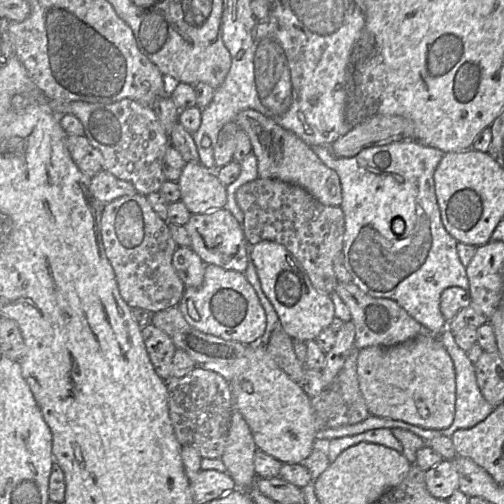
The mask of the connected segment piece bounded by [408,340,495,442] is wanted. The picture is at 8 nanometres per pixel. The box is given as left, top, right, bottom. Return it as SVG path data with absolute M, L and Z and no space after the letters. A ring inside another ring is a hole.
M451 340L451 360L455 370L456 401L455 415L452 424L445 429L412 430L415 425L408 424L411 432L425 442L439 437L450 437L459 429L470 429L485 420L495 409L485 400L477 385L474 364L469 360L466 352Z

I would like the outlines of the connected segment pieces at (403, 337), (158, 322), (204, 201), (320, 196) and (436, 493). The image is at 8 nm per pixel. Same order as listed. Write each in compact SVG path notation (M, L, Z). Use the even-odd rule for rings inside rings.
M338 282L334 293L349 308L351 321L355 326L354 347L359 351L370 346L389 348L413 340L421 334L429 334L397 302L386 298L373 298L362 292L353 282Z
M178 306L155 312L152 314L150 323L164 331L172 339L175 347L184 350L194 360L196 366L212 370L223 376L228 382L233 381L248 368L245 344L224 340L199 331L188 324Z
M199 161L186 163L177 183L180 201L191 214L203 214L226 205L226 186L219 181L214 170L207 169Z
M253 109L241 111L235 118L240 129L250 138L252 151L257 158L258 178L277 179L298 185L325 206L340 206L342 187L339 176L327 167L295 133L284 129L269 117Z
M443 459L425 471L425 483L433 497L447 500L459 486L459 475L453 460Z

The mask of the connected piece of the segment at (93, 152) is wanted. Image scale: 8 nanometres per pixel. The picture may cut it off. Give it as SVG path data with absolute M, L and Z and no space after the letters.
M67 135L66 146L73 161L86 176L92 178L102 170L102 154L91 145L85 135Z

